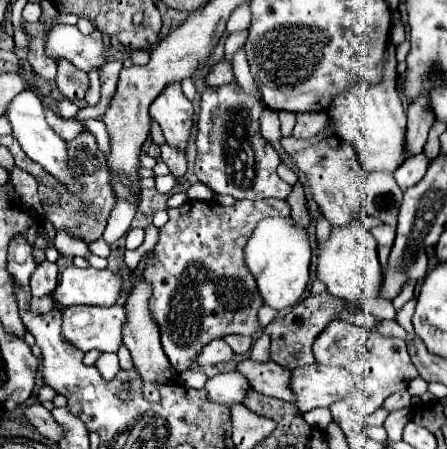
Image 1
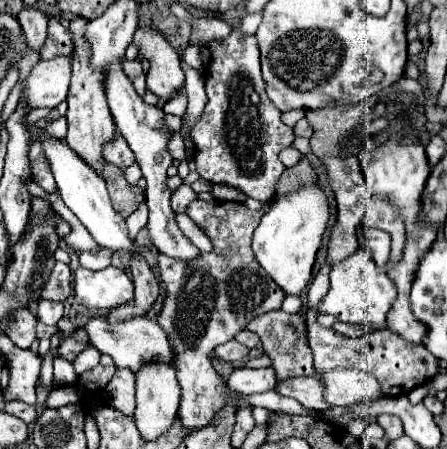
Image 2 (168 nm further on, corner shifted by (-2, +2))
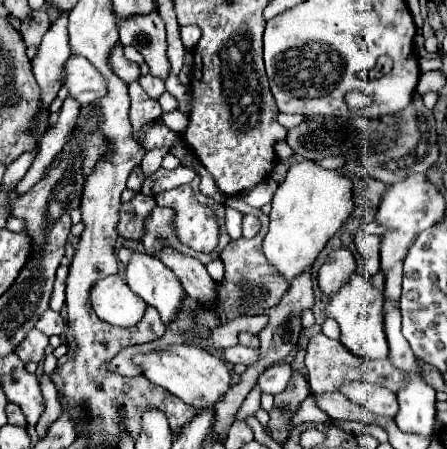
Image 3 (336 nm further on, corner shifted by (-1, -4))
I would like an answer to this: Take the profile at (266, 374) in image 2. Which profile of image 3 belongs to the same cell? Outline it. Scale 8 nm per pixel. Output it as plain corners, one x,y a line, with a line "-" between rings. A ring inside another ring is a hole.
274,364
270,368
266,368
262,372
262,376
258,378
258,388
262,394
278,394
286,388
288,380
290,380
290,372
292,372
292,366
290,364

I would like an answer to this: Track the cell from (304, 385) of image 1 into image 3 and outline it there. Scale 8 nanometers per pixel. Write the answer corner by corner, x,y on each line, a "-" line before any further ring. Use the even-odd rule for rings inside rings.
344,382
338,388
350,402
368,408
374,414
386,414
392,416
398,410
398,402
396,402
396,394
386,390
384,386
374,386
368,382

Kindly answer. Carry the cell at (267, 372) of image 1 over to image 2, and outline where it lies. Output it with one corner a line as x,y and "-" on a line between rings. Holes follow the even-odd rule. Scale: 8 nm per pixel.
289,378
285,382
279,382
275,390
283,396
295,398
301,402
305,408
315,410
315,412
325,412
331,406
323,400
323,384
319,384
319,378

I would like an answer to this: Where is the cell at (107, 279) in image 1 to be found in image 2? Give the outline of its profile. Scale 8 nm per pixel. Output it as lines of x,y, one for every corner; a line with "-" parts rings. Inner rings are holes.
115,266
103,270
79,268
75,272
75,298
89,308
111,310
135,298
133,282
127,272

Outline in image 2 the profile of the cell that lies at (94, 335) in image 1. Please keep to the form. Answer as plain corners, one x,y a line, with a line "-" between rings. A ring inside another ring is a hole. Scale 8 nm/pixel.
95,316
87,320
85,332
89,336
89,344
93,344
101,354
111,356
117,368
129,368
137,372
143,364
149,362
169,366
173,366
175,362
175,350
169,344
167,332
163,332
163,328
159,328
159,324
153,322
151,318
133,318
119,324
109,324
107,320
103,320
103,316

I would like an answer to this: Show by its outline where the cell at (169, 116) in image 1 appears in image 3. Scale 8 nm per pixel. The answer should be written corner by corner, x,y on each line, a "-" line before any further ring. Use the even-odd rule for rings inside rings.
152,12
140,18
128,18
128,22
120,22
118,30
122,44
130,44
144,54
150,74
166,80
170,74
170,60
166,56
166,32
160,16

